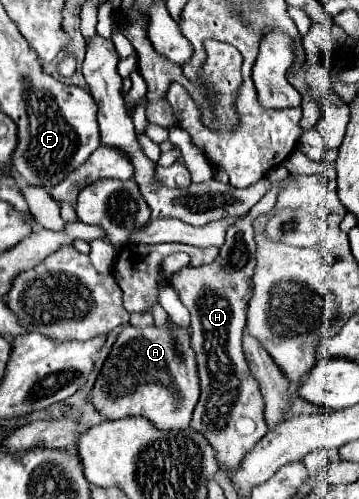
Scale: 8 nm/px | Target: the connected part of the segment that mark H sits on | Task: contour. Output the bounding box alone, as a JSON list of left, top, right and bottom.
[172,178,286,474]

